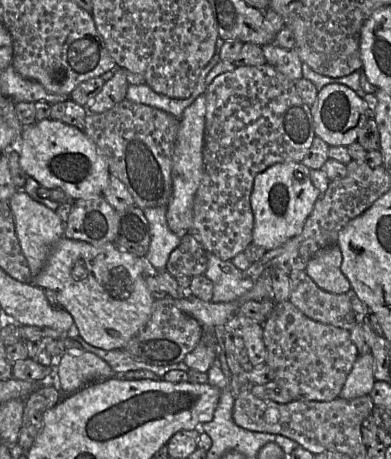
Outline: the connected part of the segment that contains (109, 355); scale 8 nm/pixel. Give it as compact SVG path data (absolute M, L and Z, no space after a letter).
M80 335L74 338L77 342L82 342L92 353L103 359L115 374L124 374L130 370L147 370L153 373L168 373L170 371L181 370L188 372L190 368L183 362L169 366L155 366L135 360L124 349L103 350L88 344Z

